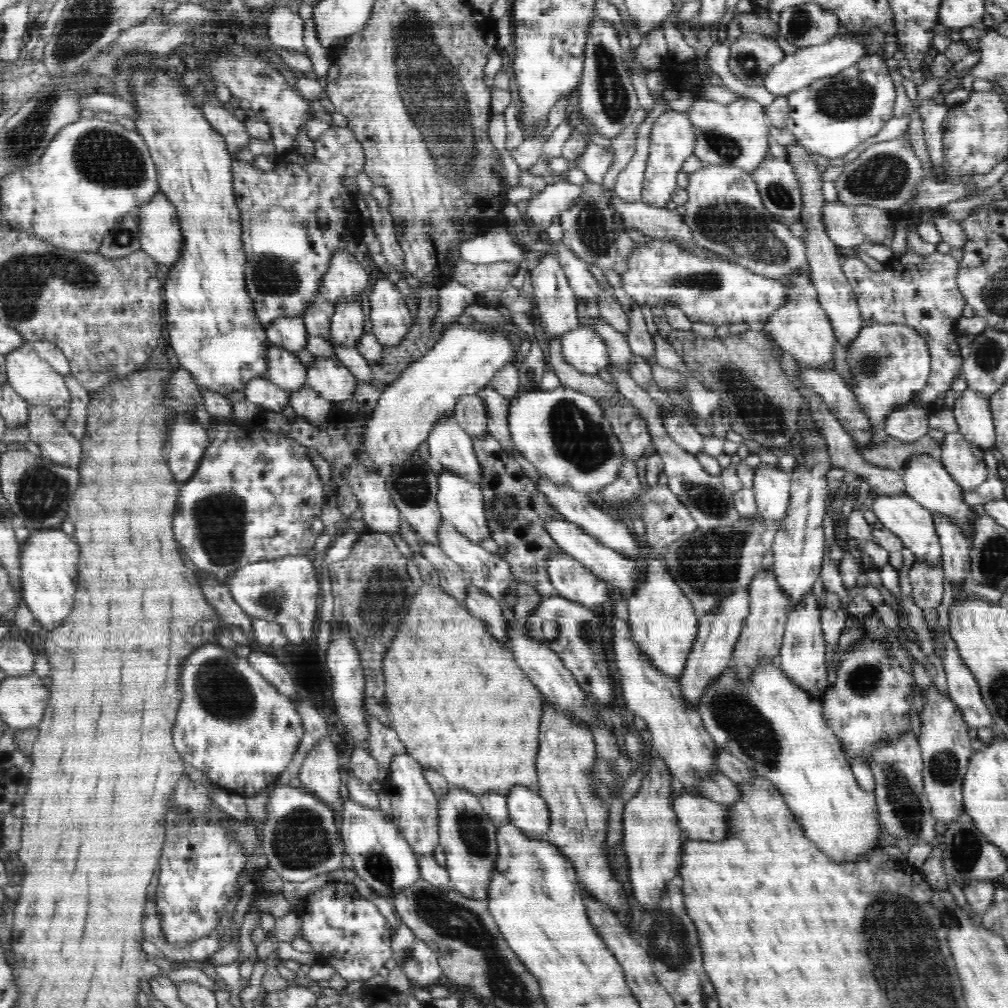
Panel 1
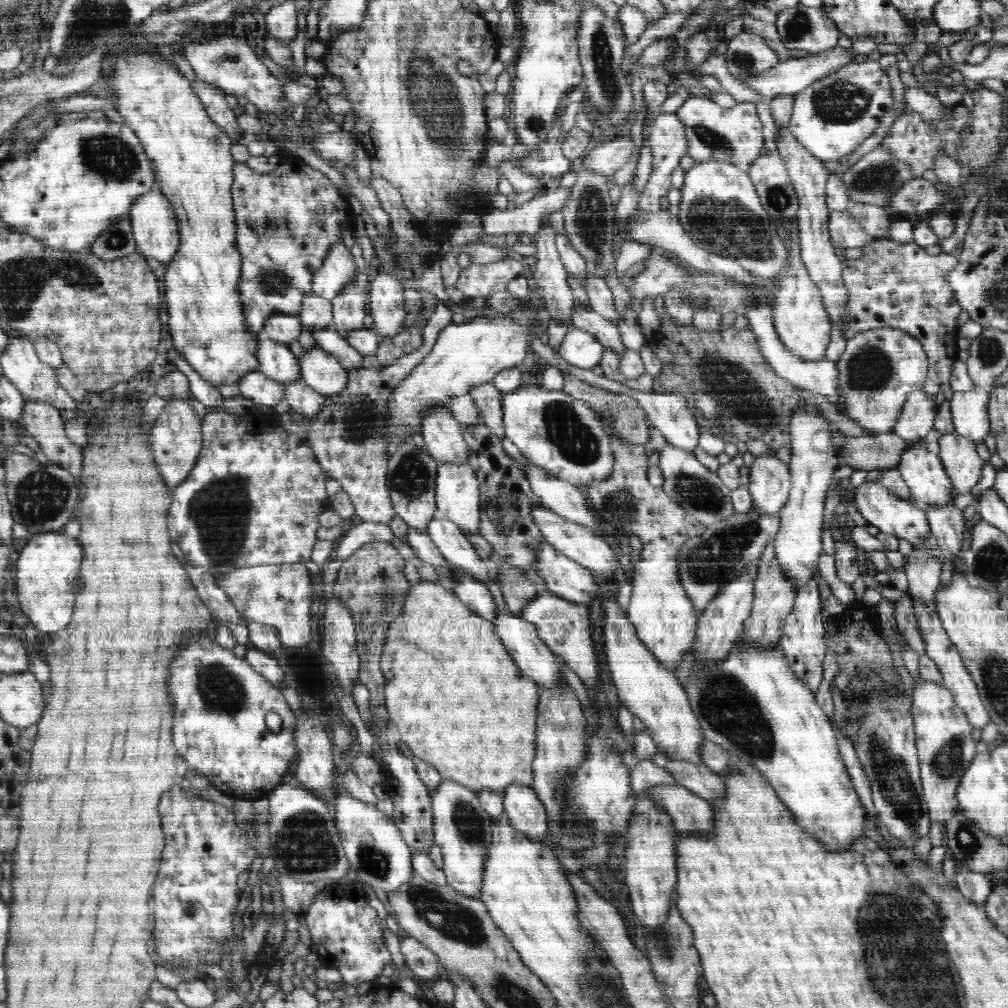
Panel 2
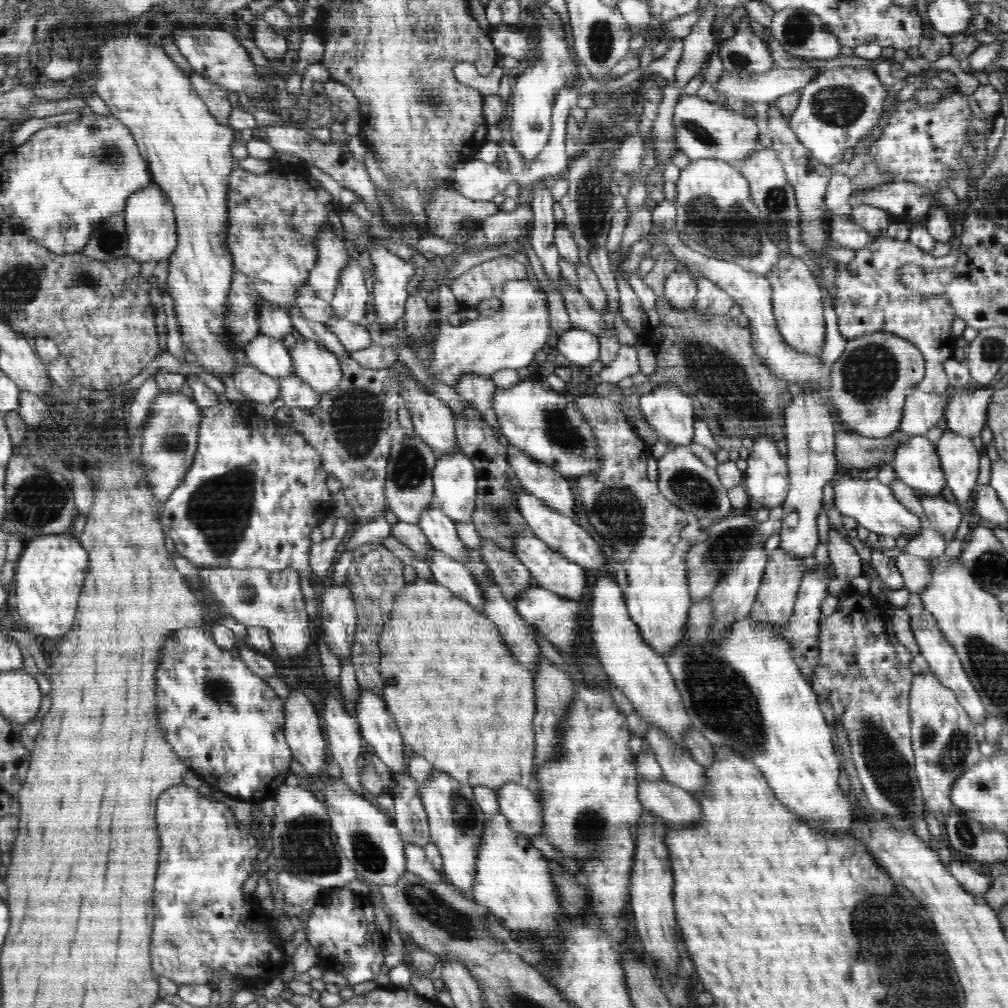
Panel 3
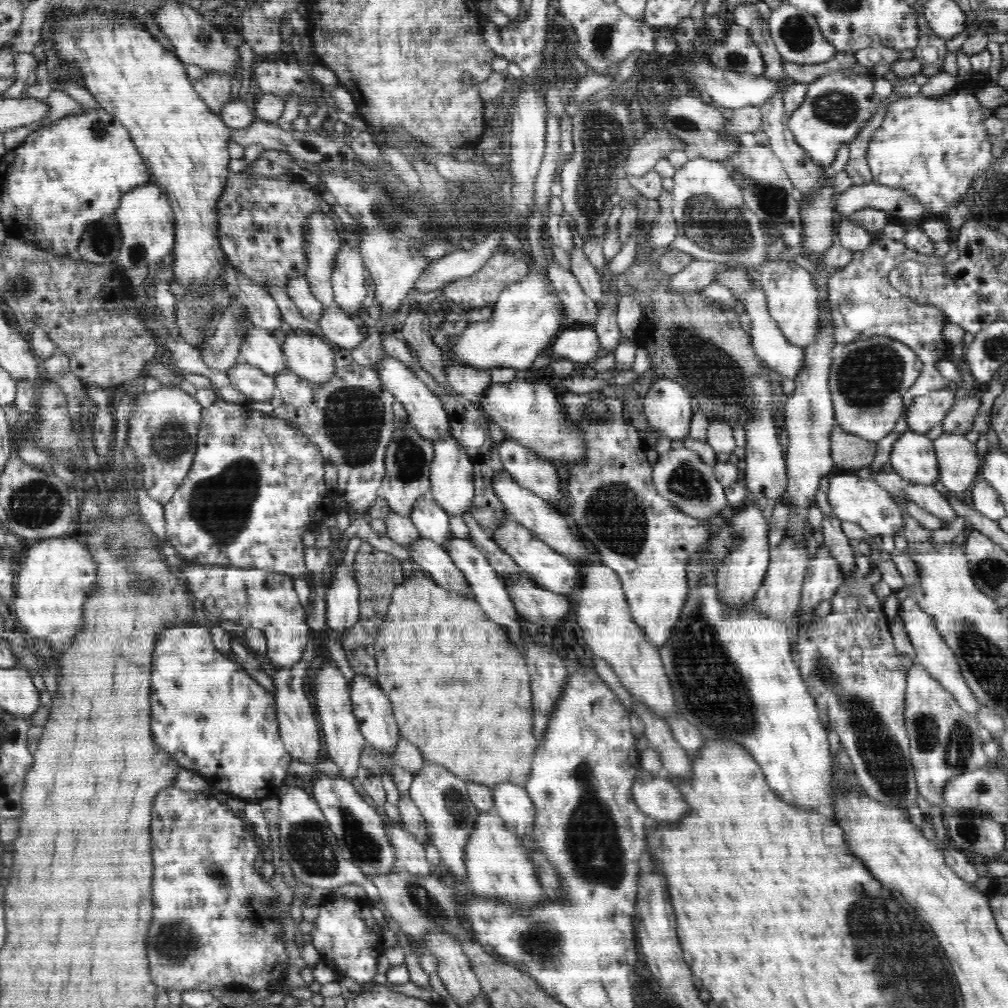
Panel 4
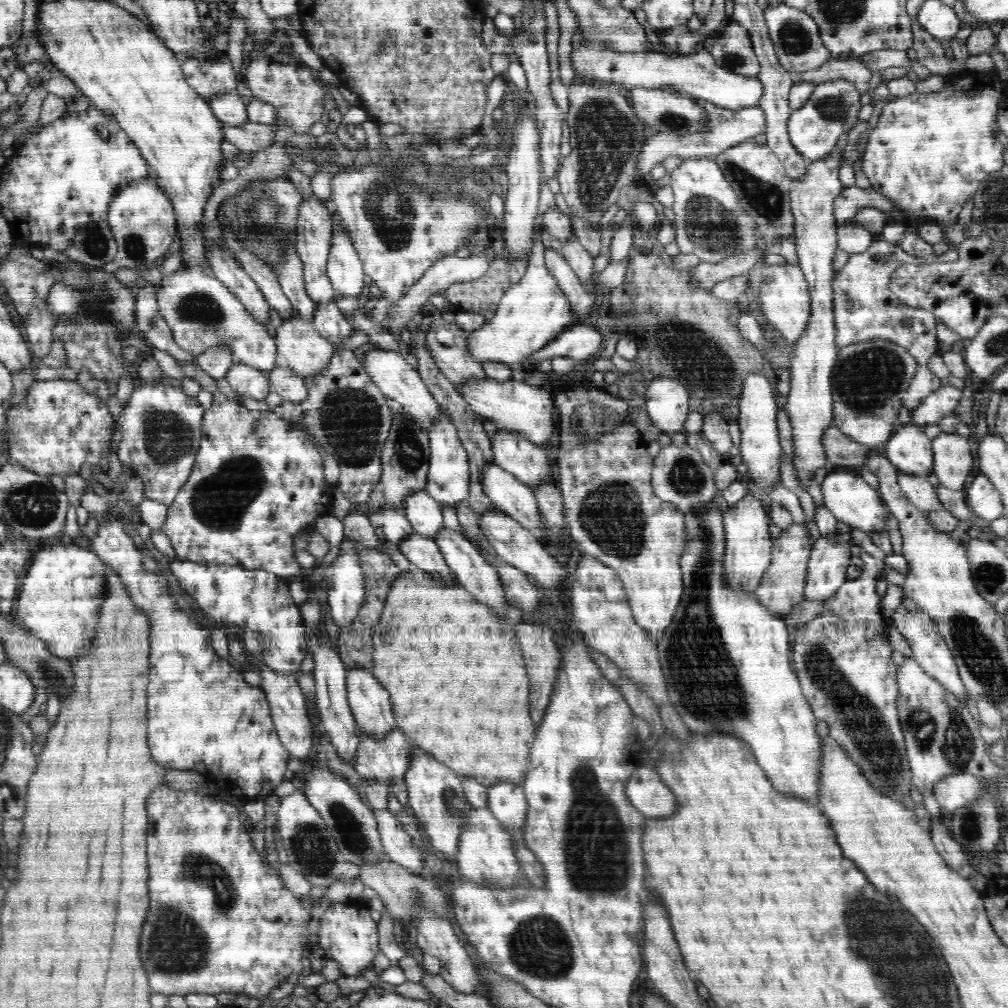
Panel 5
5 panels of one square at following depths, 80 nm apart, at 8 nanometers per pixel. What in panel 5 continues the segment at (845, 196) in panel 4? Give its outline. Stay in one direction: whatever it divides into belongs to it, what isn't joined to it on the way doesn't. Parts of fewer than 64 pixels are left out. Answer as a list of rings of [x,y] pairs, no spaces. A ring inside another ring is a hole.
[[[853,185],[846,187],[833,199],[833,216],[836,224],[850,223],[855,214],[864,207],[872,207],[884,212],[890,210],[896,215],[906,217],[905,212],[897,210],[893,202],[876,192],[872,187],[860,188]]]

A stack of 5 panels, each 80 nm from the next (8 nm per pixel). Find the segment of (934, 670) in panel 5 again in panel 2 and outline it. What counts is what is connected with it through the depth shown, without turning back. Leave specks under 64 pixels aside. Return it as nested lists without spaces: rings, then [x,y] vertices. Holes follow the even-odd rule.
[[[912,598],[912,606],[914,607],[914,614],[916,614],[916,624],[918,630],[920,630],[920,636],[922,636],[925,644],[926,656],[936,663],[942,680],[944,680],[943,685],[954,695],[956,704],[963,710],[970,725],[982,728],[985,724],[991,722],[991,717],[985,710],[978,687],[965,667],[959,650],[954,646],[954,643],[948,638],[948,635],[942,628],[938,613],[933,609],[933,605],[924,604],[914,598]]]

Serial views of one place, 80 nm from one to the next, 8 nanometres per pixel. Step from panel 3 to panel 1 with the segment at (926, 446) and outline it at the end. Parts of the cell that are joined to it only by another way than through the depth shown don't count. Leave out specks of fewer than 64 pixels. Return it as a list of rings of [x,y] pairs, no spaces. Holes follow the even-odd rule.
[[[914,454],[902,472],[902,478],[905,485],[905,494],[916,500],[921,506],[934,514],[944,514],[948,516],[954,523],[958,523],[964,533],[968,536],[972,533],[972,514],[974,510],[964,501],[964,491],[960,485],[952,479],[952,476],[946,471],[941,464],[940,459],[933,458],[928,454]]]

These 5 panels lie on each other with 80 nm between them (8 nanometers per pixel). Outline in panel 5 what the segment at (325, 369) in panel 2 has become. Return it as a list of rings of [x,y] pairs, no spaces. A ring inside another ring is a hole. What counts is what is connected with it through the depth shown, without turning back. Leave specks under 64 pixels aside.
[[[296,309],[288,318],[283,319],[279,327],[276,327],[274,338],[277,348],[277,365],[291,368],[303,377],[322,373],[329,365],[332,354],[337,348],[336,345],[315,330],[312,321],[302,317]]]

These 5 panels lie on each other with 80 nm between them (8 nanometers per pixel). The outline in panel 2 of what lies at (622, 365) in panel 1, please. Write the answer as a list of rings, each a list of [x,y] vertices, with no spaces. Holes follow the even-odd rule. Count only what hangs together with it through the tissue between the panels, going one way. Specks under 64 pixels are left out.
[[[574,302],[570,326],[588,331],[596,337],[598,342],[604,345],[604,348],[612,349],[618,355],[624,352],[625,346],[617,324],[594,312],[591,307],[582,307],[582,305]]]

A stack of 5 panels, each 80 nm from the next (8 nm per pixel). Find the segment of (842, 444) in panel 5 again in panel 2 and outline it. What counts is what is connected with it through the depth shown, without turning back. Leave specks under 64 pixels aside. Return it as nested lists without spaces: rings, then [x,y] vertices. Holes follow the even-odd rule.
[[[894,432],[873,436],[850,438],[844,442],[838,458],[842,465],[859,471],[875,469],[896,469],[902,454],[910,448],[911,442],[900,438]]]

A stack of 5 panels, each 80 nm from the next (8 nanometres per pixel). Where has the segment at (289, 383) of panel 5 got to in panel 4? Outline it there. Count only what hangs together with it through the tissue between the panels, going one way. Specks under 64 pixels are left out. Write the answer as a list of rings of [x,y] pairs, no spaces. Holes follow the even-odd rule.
[[[290,370],[275,376],[275,388],[276,394],[280,395],[287,405],[306,406],[312,402],[312,384]]]

